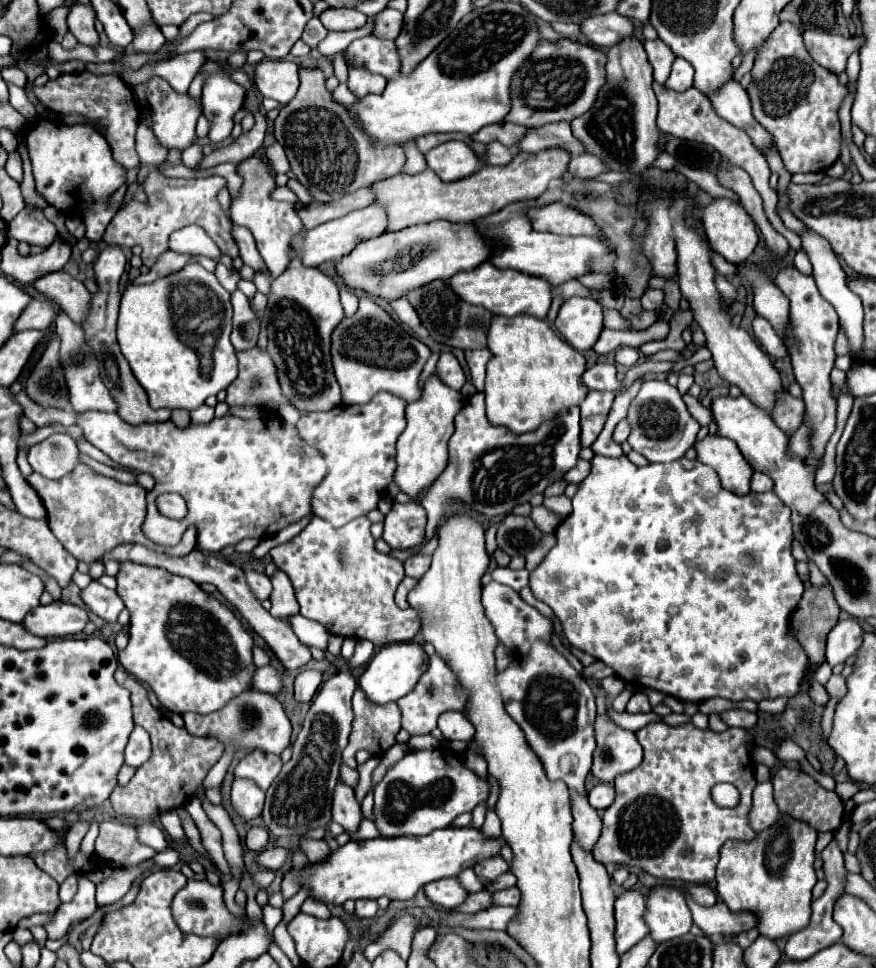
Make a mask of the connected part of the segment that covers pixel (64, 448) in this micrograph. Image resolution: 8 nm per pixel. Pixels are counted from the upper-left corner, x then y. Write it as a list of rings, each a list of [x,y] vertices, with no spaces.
[[[53,433],[27,451],[27,459],[33,471],[47,479],[59,479],[67,475],[79,463],[77,455],[79,449],[67,433]]]

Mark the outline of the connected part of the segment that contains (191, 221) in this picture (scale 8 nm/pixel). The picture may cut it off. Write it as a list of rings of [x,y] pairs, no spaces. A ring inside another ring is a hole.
[[[151,167],[147,179],[143,181],[143,191],[147,191],[147,197],[149,197],[147,203],[129,201],[123,209],[119,209],[117,215],[113,217],[113,221],[109,223],[103,239],[111,245],[117,243],[119,247],[139,245],[143,249],[143,253],[141,253],[143,265],[151,267],[155,263],[155,259],[163,251],[167,251],[167,239],[173,231],[183,229],[187,225],[199,225],[205,229],[225,255],[237,257],[239,251],[231,237],[233,223],[217,201],[217,193],[221,187],[225,187],[223,177],[207,177],[207,179],[191,179],[191,181],[171,179],[171,177],[157,173],[157,169]]]

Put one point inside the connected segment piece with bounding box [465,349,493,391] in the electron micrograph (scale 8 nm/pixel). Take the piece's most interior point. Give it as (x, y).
(477, 360)

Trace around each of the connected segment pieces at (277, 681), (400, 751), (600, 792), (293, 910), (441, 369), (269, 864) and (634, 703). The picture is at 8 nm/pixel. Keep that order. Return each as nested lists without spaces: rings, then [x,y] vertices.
[[[271,665],[259,667],[253,673],[253,687],[261,689],[261,691],[277,693],[283,687],[283,675],[279,671],[275,671]]]
[[[395,743],[383,757],[381,757],[381,763],[379,763],[379,767],[373,771],[373,787],[377,785],[375,781],[379,781],[379,779],[383,779],[383,773],[387,771],[387,769],[391,769],[391,765],[395,765],[397,761],[401,761],[405,755],[409,753],[409,745],[401,745],[401,743]]]
[[[599,783],[589,791],[589,803],[593,809],[607,809],[615,799],[615,789],[609,783]]]
[[[301,889],[295,897],[285,901],[285,905],[283,905],[283,923],[289,923],[299,913],[305,899],[307,899],[307,889]]]
[[[443,351],[437,363],[437,375],[441,377],[441,381],[453,389],[461,389],[465,385],[465,373],[459,365],[459,361],[455,359],[455,355],[451,351]]]
[[[271,847],[271,849],[263,849],[257,857],[255,857],[255,863],[265,867],[265,869],[279,869],[283,867],[285,863],[289,863],[289,855],[291,851],[289,849],[281,849],[281,847]]]
[[[637,691],[629,703],[627,703],[627,711],[629,713],[649,713],[651,711],[651,705],[647,701],[647,695],[643,691]]]

